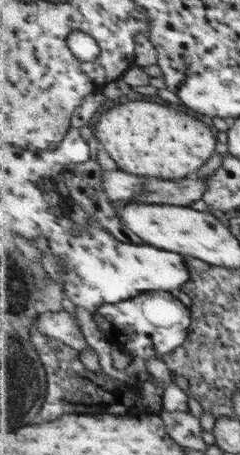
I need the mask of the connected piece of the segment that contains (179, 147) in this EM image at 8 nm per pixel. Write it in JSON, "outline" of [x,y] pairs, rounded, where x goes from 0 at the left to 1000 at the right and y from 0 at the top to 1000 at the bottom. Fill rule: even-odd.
{"outline":[[[583,220],[450,242],[417,259],[417,277],[392,284],[483,360],[517,378],[575,387],[767,391],[825,378],[883,347],[908,316],[883,281],[842,264],[675,229]]]}

